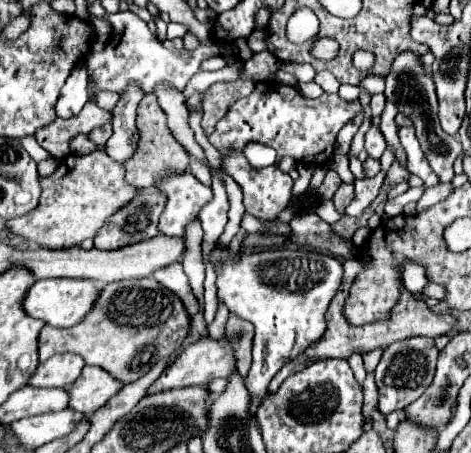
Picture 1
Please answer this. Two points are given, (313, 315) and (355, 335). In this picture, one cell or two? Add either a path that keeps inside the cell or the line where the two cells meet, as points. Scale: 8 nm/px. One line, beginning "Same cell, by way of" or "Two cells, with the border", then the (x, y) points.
Two cells, with the border (301, 353), (307, 350), (308, 346), (311, 346), (324, 334), (326, 327), (325, 311), (328, 309), (332, 298), (336, 295), (340, 284)

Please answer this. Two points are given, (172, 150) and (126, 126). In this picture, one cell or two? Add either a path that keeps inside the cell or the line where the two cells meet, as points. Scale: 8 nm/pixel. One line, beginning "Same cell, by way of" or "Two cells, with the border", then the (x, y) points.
Two cells, with the border (123, 163), (132, 157), (133, 151), (136, 151), (137, 148), (139, 140), (136, 128), (137, 109), (139, 109), (143, 95)

